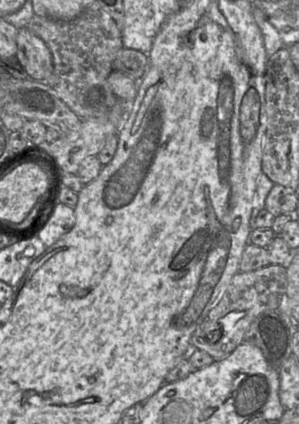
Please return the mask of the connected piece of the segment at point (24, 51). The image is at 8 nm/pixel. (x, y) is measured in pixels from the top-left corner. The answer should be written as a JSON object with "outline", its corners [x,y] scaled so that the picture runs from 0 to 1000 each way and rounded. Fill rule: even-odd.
{"outline":[[[90,64],[57,73],[54,151],[94,182],[124,191],[154,189],[177,170],[167,116]]]}

